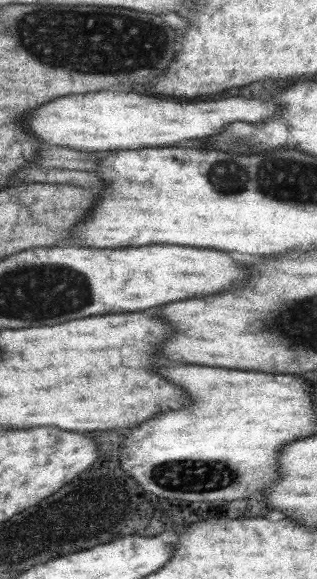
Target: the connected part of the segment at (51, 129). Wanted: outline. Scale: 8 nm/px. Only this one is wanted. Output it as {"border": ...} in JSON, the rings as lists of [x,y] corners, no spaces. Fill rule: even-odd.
{"border":[[[87,93],[87,95],[69,95],[69,97],[59,97],[59,101],[51,101],[31,115],[29,123],[19,123],[27,125],[29,129],[25,132],[35,133],[39,141],[51,143],[59,147],[67,147],[86,152],[109,152],[129,149],[141,149],[151,147],[173,146],[181,141],[189,143],[199,142],[203,137],[215,135],[225,127],[234,127],[240,122],[259,123],[267,121],[275,115],[279,115],[279,105],[273,101],[265,99],[241,99],[241,97],[231,97],[231,99],[221,99],[221,101],[199,101],[199,103],[177,103],[177,101],[165,101],[141,93]]]}

